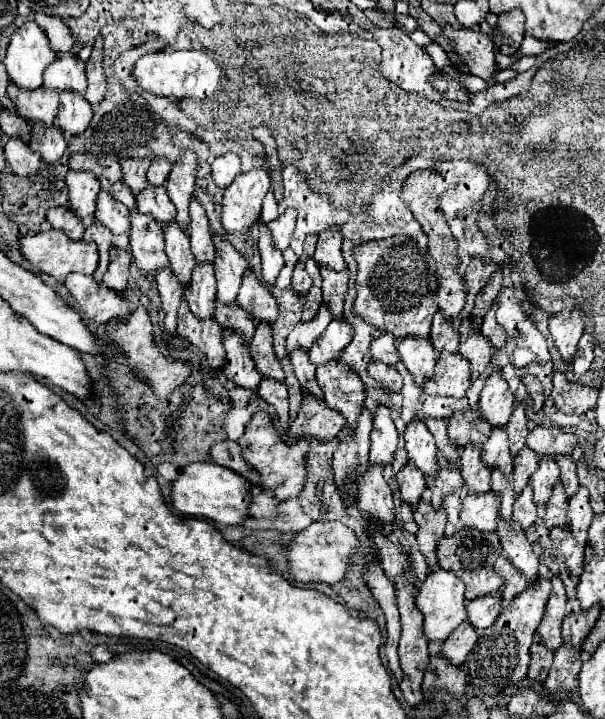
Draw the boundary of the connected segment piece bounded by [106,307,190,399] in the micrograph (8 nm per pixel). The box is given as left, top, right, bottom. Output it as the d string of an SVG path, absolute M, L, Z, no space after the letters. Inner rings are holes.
M138 307L136 311L132 311L126 321L114 323L106 331L106 335L108 335L108 339L112 339L112 343L116 343L120 347L120 351L128 359L128 367L132 369L132 373L136 375L136 379L144 381L158 399L168 397L190 375L190 365L186 365L184 361L176 361L176 359L164 357L158 351L158 347L156 347L156 343L152 339L150 317L148 317L148 311L144 307Z

